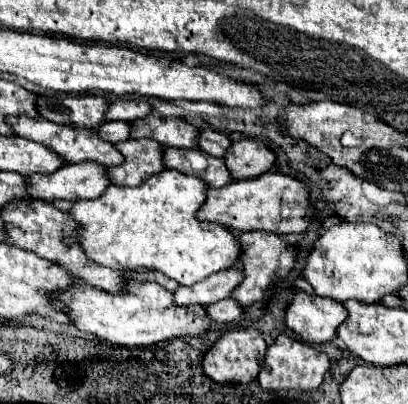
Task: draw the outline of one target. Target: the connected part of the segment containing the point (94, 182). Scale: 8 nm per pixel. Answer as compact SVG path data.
M64 164L52 174L36 174L28 178L32 198L52 200L88 200L98 198L110 186L100 164Z

